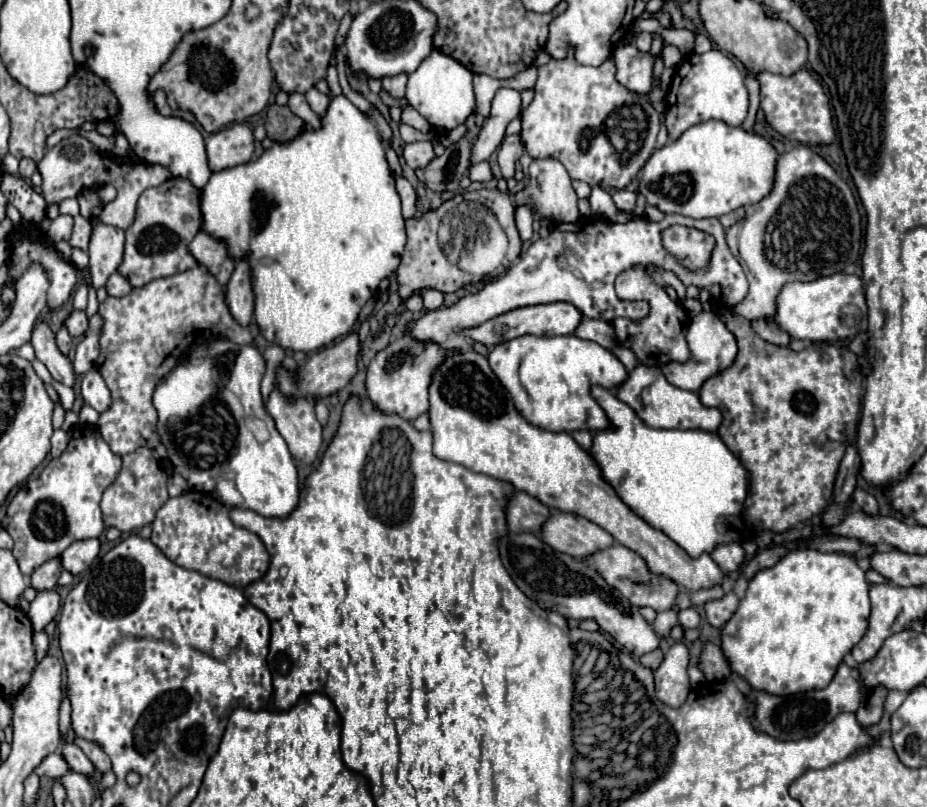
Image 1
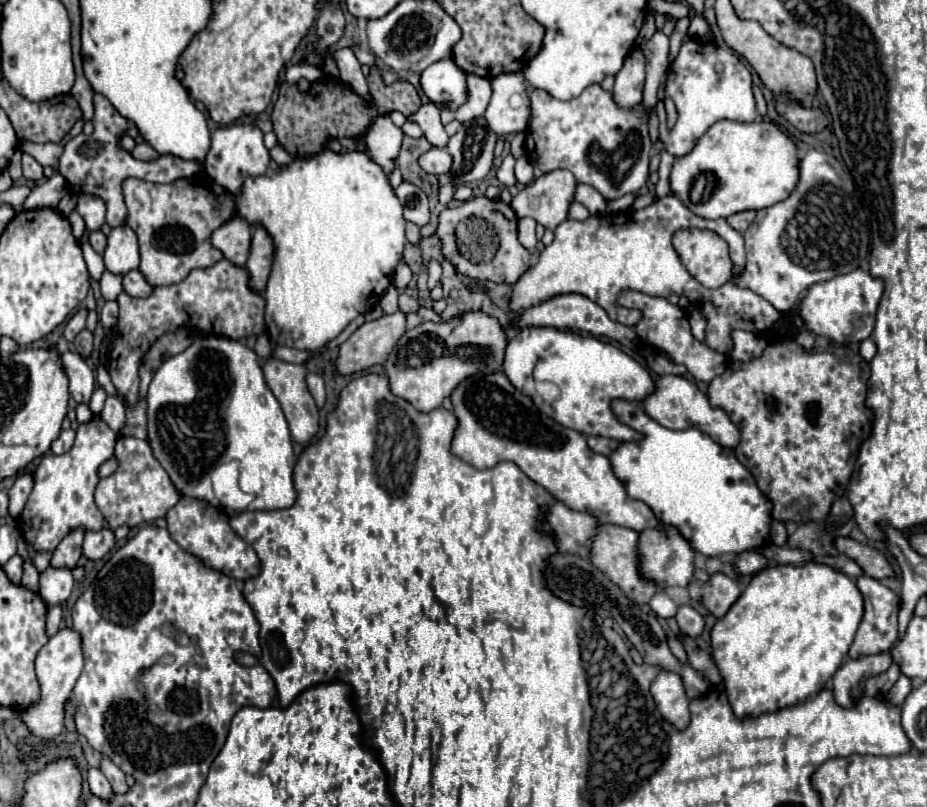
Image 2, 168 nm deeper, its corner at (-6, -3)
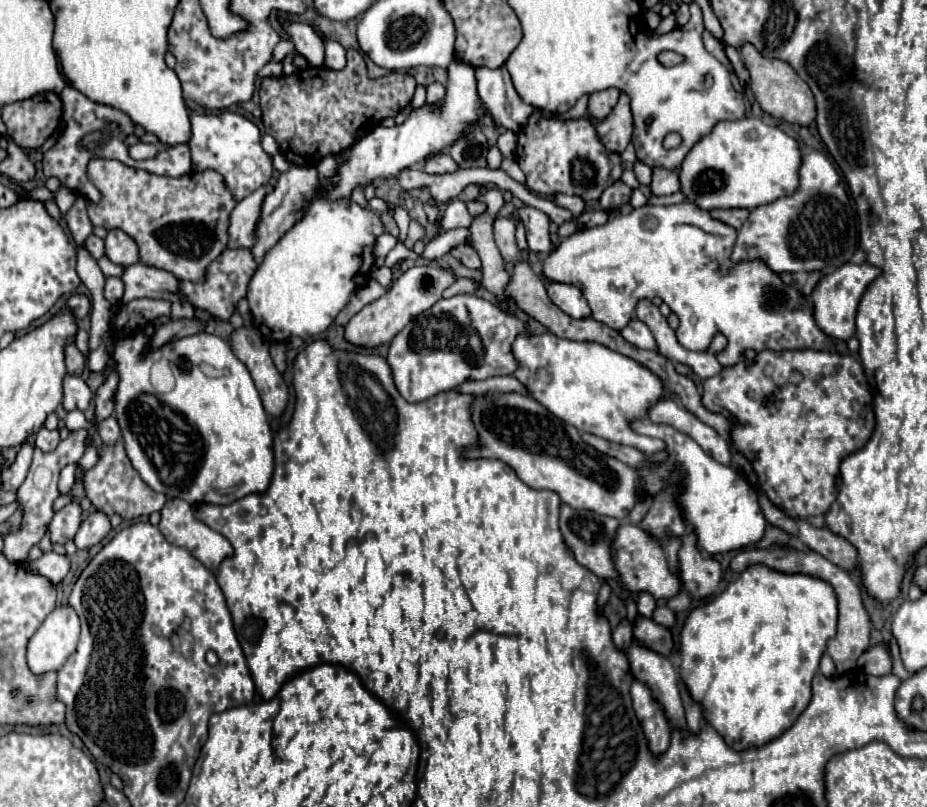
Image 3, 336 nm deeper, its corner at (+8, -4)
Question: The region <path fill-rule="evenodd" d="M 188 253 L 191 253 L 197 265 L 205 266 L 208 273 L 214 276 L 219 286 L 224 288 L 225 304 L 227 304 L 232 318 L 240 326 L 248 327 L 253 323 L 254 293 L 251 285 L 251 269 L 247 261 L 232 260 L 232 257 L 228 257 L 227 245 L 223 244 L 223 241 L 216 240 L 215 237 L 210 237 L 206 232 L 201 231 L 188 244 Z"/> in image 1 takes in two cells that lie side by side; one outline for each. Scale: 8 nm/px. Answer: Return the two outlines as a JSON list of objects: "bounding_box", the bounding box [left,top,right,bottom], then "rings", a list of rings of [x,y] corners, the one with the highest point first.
[{"bounding_box":[188,231,235,287],"rings":[[[200,231],[188,244],[188,253],[191,253],[197,265],[208,269],[208,273],[214,276],[220,287],[228,285],[234,271],[235,260],[228,257],[227,245],[223,244],[223,241]]]},{"bounding_box":[224,261,254,327],"rings":[[[235,261],[233,274],[224,287],[225,304],[232,318],[240,326],[248,327],[253,323],[254,293],[251,285],[251,269],[247,261]]]}]

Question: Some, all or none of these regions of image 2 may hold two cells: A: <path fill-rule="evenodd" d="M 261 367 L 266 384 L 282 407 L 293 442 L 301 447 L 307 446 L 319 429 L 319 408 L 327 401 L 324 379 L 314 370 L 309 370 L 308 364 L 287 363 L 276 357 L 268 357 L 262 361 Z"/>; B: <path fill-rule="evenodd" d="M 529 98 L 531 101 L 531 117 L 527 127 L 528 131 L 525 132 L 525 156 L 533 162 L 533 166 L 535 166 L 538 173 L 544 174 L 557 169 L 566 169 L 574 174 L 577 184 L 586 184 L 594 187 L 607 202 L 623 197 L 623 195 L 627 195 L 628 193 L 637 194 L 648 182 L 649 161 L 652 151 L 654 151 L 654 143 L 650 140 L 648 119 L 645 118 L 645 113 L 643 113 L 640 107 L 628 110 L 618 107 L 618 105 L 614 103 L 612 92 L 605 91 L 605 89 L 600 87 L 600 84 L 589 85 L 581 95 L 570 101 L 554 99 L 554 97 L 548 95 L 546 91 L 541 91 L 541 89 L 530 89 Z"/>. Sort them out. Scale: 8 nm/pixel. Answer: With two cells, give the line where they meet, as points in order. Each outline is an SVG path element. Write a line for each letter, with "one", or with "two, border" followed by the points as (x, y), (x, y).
A: two, border (309, 370), (305, 374), (305, 385), (318, 408)
B: one

